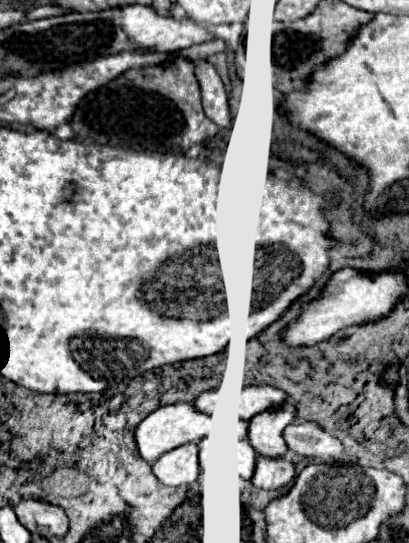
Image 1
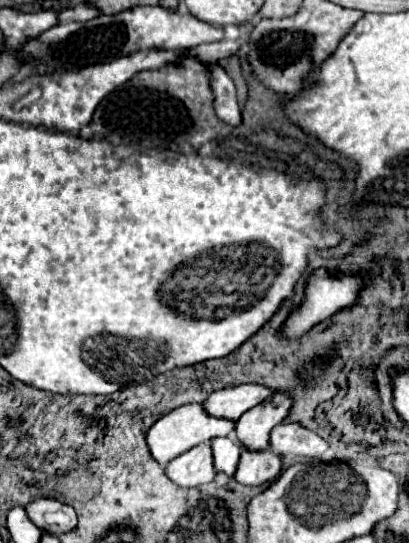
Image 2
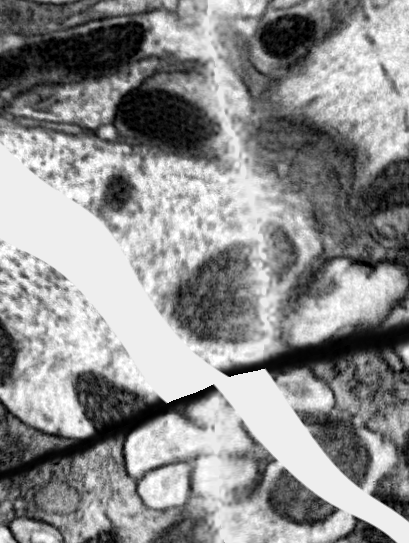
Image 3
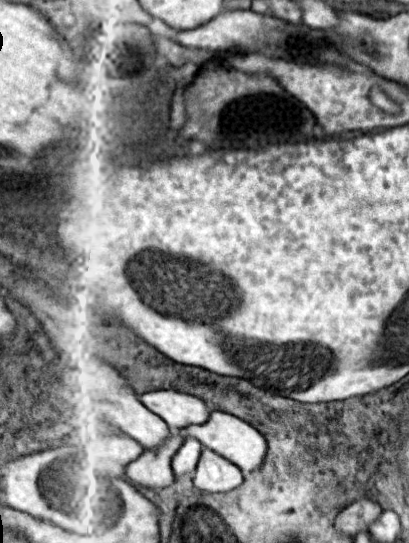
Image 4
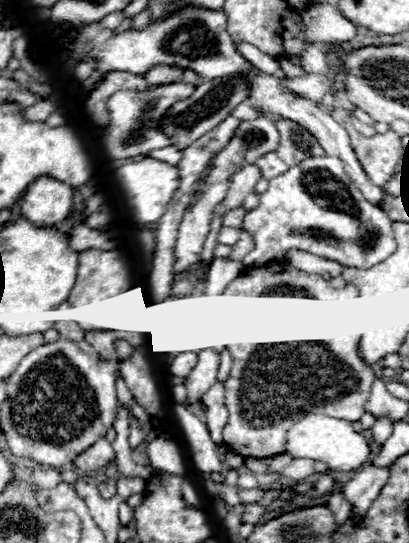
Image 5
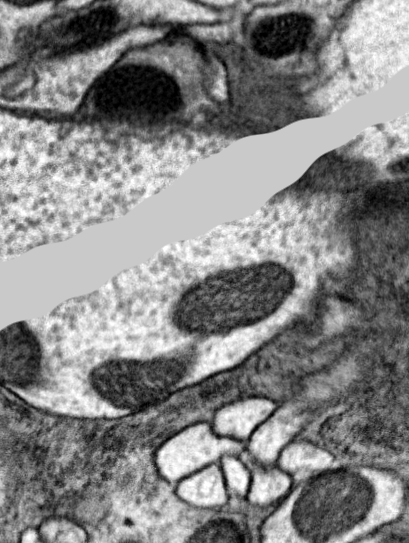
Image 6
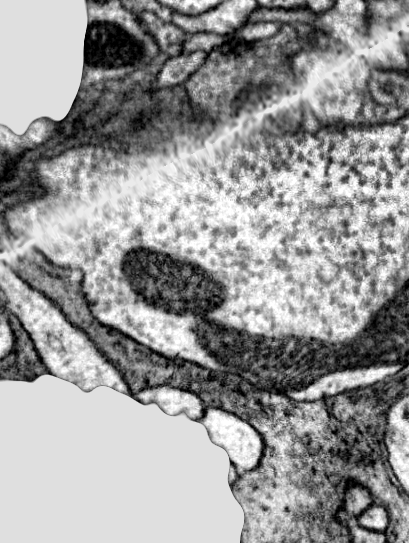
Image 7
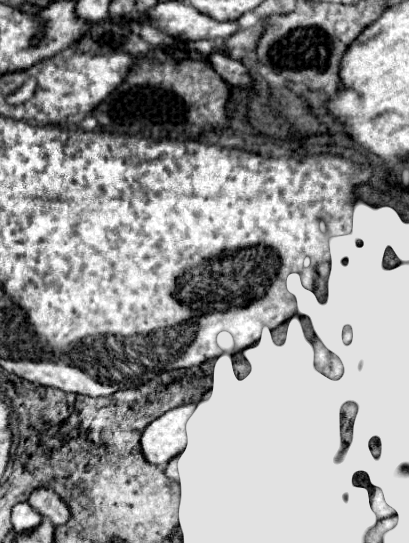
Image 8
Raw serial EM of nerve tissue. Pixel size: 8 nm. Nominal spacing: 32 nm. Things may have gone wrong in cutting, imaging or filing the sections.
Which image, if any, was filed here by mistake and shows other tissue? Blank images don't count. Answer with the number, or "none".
5

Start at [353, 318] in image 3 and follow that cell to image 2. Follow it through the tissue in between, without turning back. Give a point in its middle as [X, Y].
[325, 293]

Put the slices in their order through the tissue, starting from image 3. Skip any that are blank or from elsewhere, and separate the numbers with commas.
3, 1, 2, 6, 4, 8, 7

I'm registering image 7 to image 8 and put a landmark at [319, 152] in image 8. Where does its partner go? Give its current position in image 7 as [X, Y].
[96, 149]

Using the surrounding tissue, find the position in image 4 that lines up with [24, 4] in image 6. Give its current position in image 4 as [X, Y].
[380, 19]

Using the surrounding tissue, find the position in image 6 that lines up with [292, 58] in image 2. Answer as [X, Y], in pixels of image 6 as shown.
[285, 45]

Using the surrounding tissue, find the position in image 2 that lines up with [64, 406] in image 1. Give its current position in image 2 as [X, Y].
[75, 407]

